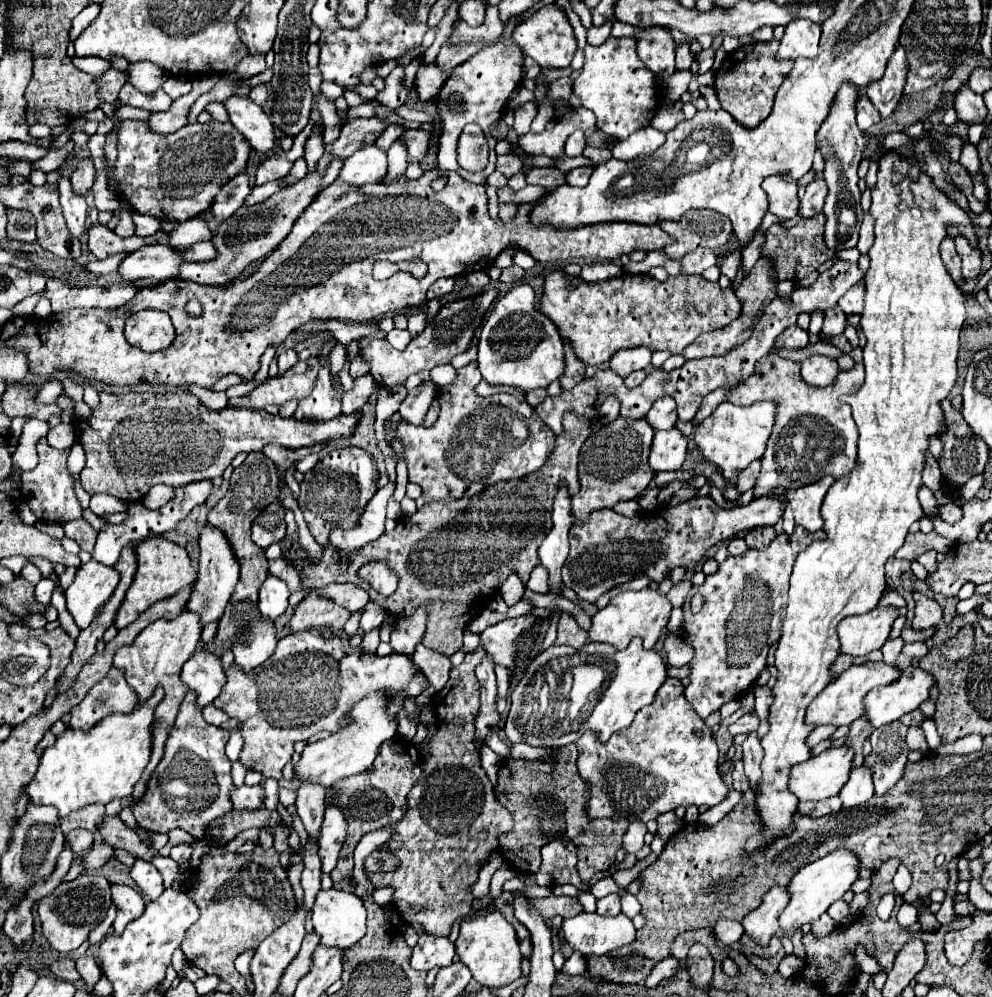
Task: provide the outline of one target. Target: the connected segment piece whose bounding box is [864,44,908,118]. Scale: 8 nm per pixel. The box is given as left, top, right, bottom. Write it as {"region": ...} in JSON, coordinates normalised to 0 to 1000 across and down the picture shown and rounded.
{"region":[[[905,44],[901,54],[895,60],[893,72],[887,80],[879,80],[873,88],[871,94],[877,98],[877,102],[885,108],[889,118],[895,118],[899,110],[903,108],[911,84],[913,84],[913,74],[915,74],[915,60],[913,60],[913,50]]]}

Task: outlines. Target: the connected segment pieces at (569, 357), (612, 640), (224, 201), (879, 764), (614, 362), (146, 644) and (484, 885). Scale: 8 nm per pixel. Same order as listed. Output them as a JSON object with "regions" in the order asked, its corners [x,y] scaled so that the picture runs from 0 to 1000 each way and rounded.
{"regions":[[[[569,343],[569,357],[571,357],[569,359],[571,371],[569,371],[569,377],[565,377],[565,385],[567,385],[567,391],[575,391],[583,383],[587,383],[591,365],[585,359],[581,359],[581,353],[577,353],[577,345],[573,343]]],[[[645,592],[645,594],[627,594],[623,598],[619,598],[611,610],[603,612],[597,618],[597,628],[593,632],[593,642],[595,644],[609,644],[615,646],[621,652],[627,652],[635,646],[637,640],[647,640],[647,648],[651,652],[655,652],[661,642],[665,640],[665,634],[671,630],[673,620],[675,620],[675,604],[671,602],[671,598],[665,598],[661,592]]],[[[248,173],[240,175],[240,179],[234,179],[234,183],[230,183],[228,187],[224,187],[222,195],[218,197],[216,205],[214,205],[214,213],[216,213],[216,221],[210,225],[212,231],[216,233],[220,223],[226,219],[232,219],[244,205],[246,199],[254,193],[252,189],[252,181],[248,177]]],[[[897,724],[877,738],[879,754],[871,760],[871,768],[879,774],[883,800],[891,798],[909,780],[917,754],[913,748],[913,732],[911,726]]],[[[633,349],[633,351],[623,351],[615,359],[615,371],[621,373],[625,379],[633,377],[637,371],[647,371],[655,365],[655,351],[649,349]]],[[[183,612],[183,616],[179,620],[175,620],[173,624],[171,622],[157,622],[151,628],[147,628],[133,646],[123,648],[117,654],[117,658],[115,658],[115,666],[119,670],[125,670],[129,686],[137,692],[139,706],[143,706],[145,702],[149,702],[159,688],[163,688],[167,692],[165,702],[161,704],[161,708],[157,708],[157,720],[153,724],[153,758],[151,758],[151,764],[149,764],[149,768],[147,768],[141,784],[135,788],[135,796],[131,800],[131,804],[135,804],[135,806],[145,798],[147,786],[151,782],[151,776],[155,774],[155,770],[163,762],[169,734],[175,728],[175,722],[179,718],[181,706],[183,706],[185,696],[188,696],[185,688],[181,688],[181,672],[183,672],[185,664],[196,658],[198,648],[202,646],[202,634],[204,634],[204,628],[202,628],[200,616]]],[[[496,857],[496,861],[494,861],[492,869],[488,869],[488,871],[484,873],[482,883],[480,883],[480,885],[472,891],[472,895],[476,897],[476,901],[486,901],[486,899],[490,899],[490,897],[492,897],[492,891],[494,891],[494,881],[496,881],[496,877],[500,875],[500,871],[502,871],[506,865],[508,865],[508,863],[506,863],[506,859]]]]}

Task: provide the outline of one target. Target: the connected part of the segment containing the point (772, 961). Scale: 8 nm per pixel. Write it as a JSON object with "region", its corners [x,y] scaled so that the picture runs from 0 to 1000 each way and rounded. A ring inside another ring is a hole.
{"region":[[[786,953],[784,957],[780,957],[778,961],[766,961],[766,959],[754,959],[756,961],[756,965],[766,973],[766,975],[772,975],[772,977],[778,977],[778,975],[782,975],[784,973],[784,967],[788,965],[788,961],[790,961],[792,957],[790,957],[790,953]]]}

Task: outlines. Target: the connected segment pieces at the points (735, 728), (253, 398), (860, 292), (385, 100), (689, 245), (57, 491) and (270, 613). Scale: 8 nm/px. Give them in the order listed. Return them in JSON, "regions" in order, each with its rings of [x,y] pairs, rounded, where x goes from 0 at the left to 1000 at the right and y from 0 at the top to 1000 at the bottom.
{"regions":[[[[750,716],[744,724],[740,724],[738,728],[734,728],[734,734],[738,738],[742,736],[754,736],[754,734],[762,734],[766,728],[766,720],[762,716]]],[[[313,357],[310,361],[300,361],[300,365],[290,373],[286,373],[284,377],[270,379],[266,385],[258,387],[252,395],[234,399],[230,407],[262,411],[270,405],[284,407],[290,401],[310,399],[319,383],[321,371],[323,371],[323,363],[319,361],[319,357]]],[[[867,281],[863,287],[859,287],[845,303],[845,307],[851,311],[851,315],[867,315],[871,307],[871,283]]],[[[399,66],[389,78],[389,90],[381,92],[379,100],[383,100],[391,108],[399,108],[407,104],[411,98],[411,88],[407,86],[407,66]]],[[[694,211],[685,223],[663,225],[679,239],[679,245],[669,251],[677,261],[685,261],[704,247],[722,251],[732,245],[738,235],[738,223],[718,211]]],[[[42,439],[38,441],[38,459],[40,459],[38,467],[30,473],[22,473],[20,477],[22,497],[30,508],[30,512],[36,516],[36,520],[42,524],[65,526],[69,522],[83,520],[83,508],[75,493],[75,479],[69,473],[69,457],[71,457],[71,449],[56,451],[46,443],[46,439]]],[[[270,578],[262,590],[262,602],[260,602],[262,616],[270,622],[278,622],[290,610],[290,598],[292,594],[288,584],[284,584],[278,578]]]]}

